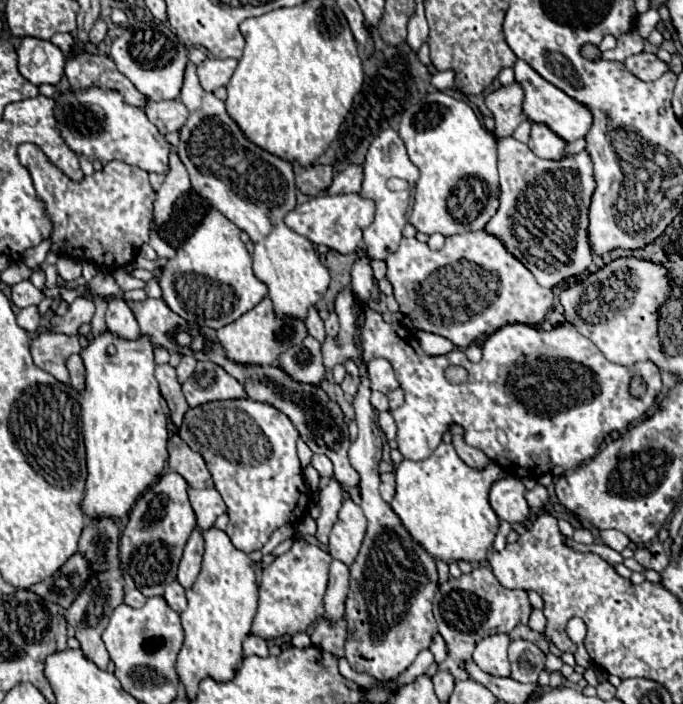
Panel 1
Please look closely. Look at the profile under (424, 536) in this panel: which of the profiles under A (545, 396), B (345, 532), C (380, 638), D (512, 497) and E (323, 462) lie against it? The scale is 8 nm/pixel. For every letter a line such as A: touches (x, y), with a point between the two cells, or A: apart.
A: touches (422, 459)
B: apart
C: touches (410, 533)
D: touches (489, 500)
E: apart

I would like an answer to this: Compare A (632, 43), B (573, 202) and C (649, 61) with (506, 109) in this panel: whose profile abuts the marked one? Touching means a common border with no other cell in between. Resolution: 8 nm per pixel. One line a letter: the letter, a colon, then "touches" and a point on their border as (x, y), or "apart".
A: apart
B: touches (504, 137)
C: apart

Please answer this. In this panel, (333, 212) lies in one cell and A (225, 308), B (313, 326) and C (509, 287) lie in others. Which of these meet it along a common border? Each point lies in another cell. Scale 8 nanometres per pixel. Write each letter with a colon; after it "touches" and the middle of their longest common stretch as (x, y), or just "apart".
A: apart
B: apart
C: apart

